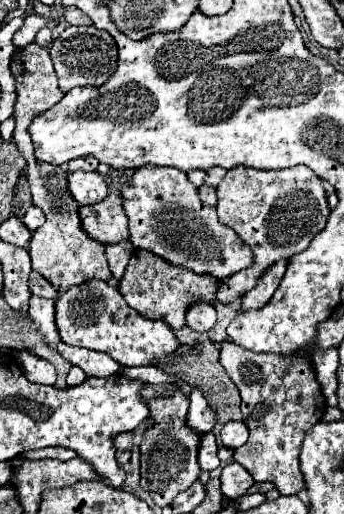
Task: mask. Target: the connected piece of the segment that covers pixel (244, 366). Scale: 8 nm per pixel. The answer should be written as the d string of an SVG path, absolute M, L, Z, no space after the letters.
M222 343L220 363L240 389L242 417L250 429L250 439L234 450L234 460L242 467L250 467L250 473L260 473L256 481L274 481L278 491L288 495L298 493L304 487L298 465L300 445L306 431L314 427L326 411L326 401L308 359L298 355L278 357L272 353L252 353L234 343Z

